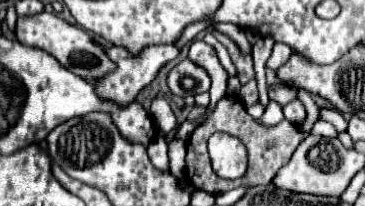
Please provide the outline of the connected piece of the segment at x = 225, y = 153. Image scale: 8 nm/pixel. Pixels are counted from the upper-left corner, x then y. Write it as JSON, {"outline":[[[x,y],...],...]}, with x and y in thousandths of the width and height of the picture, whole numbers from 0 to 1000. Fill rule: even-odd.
{"outline":[[[589,646],[573,675],[573,752],[600,859],[649,869],[677,820],[677,733],[655,675],[622,646]]]}

